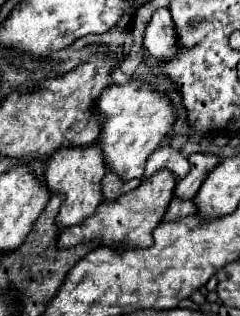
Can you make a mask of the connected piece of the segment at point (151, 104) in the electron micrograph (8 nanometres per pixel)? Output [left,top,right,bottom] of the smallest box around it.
[93,81,175,181]

